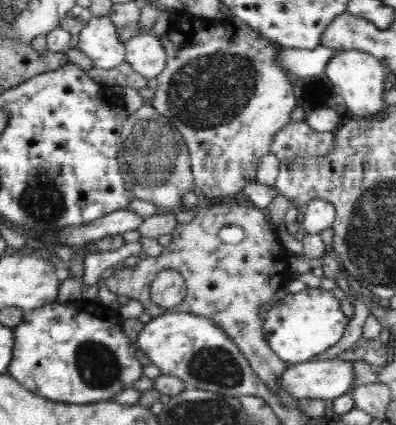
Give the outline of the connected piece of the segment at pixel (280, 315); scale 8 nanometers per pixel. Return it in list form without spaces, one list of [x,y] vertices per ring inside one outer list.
[[[307,288],[300,293],[290,292],[290,295],[280,299],[278,305],[267,311],[268,317],[265,325],[262,325],[262,332],[280,359],[292,365],[301,364],[314,360],[342,339],[350,320],[341,309],[341,303],[331,291]]]

